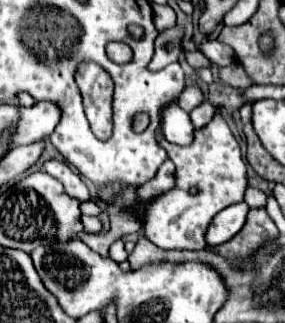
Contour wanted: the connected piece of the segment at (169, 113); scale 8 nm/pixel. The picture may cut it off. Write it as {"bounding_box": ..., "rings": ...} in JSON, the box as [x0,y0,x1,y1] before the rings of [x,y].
{"bounding_box":[162,104,194,146],"rings":[[[166,104],[162,112],[162,134],[168,142],[186,146],[194,142],[194,124],[182,108],[176,104]]]}

